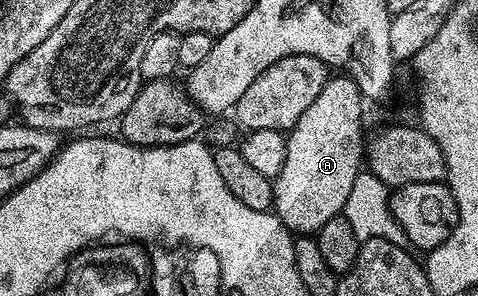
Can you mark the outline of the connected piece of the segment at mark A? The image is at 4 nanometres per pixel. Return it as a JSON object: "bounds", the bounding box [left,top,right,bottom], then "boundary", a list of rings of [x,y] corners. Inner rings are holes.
{"bounds":[272,73,363,237],"boundary":[[[345,73],[334,74],[319,89],[319,97],[303,112],[303,117],[288,132],[285,144],[287,157],[283,157],[283,169],[273,180],[272,210],[280,217],[282,225],[301,237],[312,236],[331,217],[340,214],[345,207],[351,185],[363,170],[363,143],[361,147],[361,103],[363,96],[357,88],[357,80]]]}

